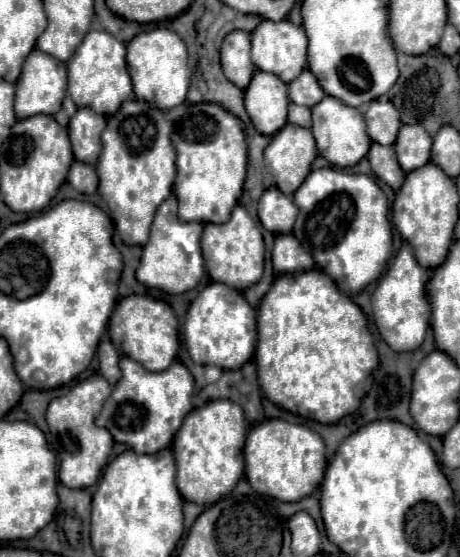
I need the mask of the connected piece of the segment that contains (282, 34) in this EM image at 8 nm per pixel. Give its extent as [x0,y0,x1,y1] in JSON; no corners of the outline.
[251,19,307,83]

